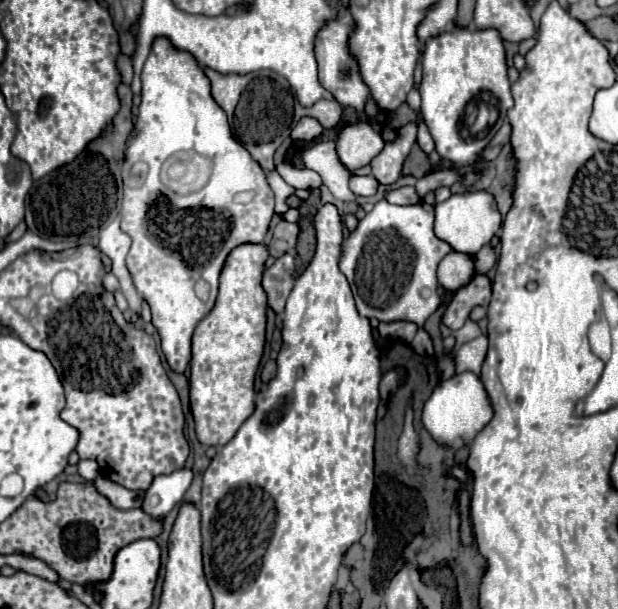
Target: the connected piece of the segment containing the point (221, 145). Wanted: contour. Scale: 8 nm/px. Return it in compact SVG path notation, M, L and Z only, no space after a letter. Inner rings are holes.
M156 37L140 79L142 101L138 105L138 115L134 121L134 129L128 137L126 159L122 165L124 199L120 219L124 233L128 233L132 239L126 265L130 269L138 293L150 305L152 325L160 335L160 347L170 369L176 373L184 373L192 359L190 339L194 327L214 307L218 295L218 277L226 255L236 245L264 241L270 219L274 215L274 193L270 193L264 169L258 165L258 161L250 157L246 147L234 139L226 113L210 95L208 77L190 53L176 49L166 37ZM180 151L194 151L212 159L212 175L208 183L200 191L190 195L178 195L160 181L160 169L164 161ZM160 195L164 195L170 205L156 205L156 199Z

